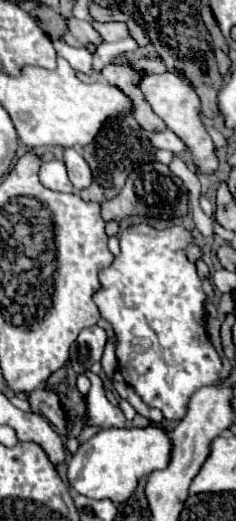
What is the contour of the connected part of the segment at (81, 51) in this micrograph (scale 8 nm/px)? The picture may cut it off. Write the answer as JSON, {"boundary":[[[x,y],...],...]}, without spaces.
{"boundary":[[[64,40],[54,42],[54,48],[56,48],[56,54],[60,58],[68,60],[74,70],[84,72],[84,74],[90,74],[92,78],[100,78],[98,74],[92,74],[92,54],[86,48],[72,48]]]}

